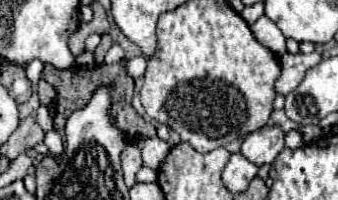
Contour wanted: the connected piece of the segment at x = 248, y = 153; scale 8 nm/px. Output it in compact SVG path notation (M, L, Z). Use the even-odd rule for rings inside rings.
M265 125L245 137L239 153L257 167L273 163L285 147L285 133L277 125Z

